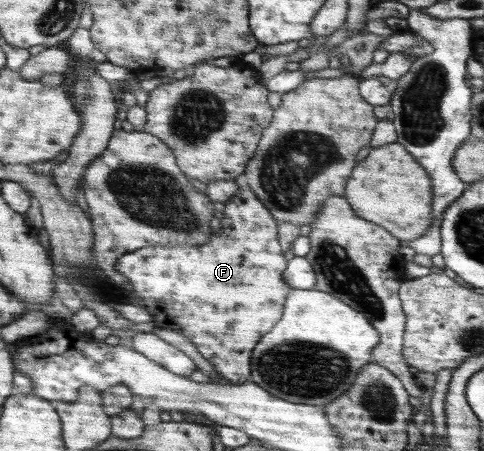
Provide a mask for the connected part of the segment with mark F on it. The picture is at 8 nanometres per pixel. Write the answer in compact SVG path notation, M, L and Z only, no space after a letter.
M246 188L246 190L238 189L238 192L230 200L227 200L219 206L218 215L221 217L222 229L220 229L216 236L210 238L208 244L204 244L204 246L194 246L194 248L164 248L164 246L155 244L154 246L150 246L150 248L144 247L138 251L122 256L122 258L118 260L118 263L115 264L115 269L129 278L134 289L134 296L136 296L133 304L146 309L146 312L153 318L152 323L154 326L170 329L182 334L198 348L198 352L200 352L208 362L212 363L215 373L218 373L226 382L242 384L250 380L250 357L254 346L258 344L258 340L260 340L268 330L272 330L274 324L280 321L286 294L288 294L292 288L288 286L283 279L283 272L285 271L288 260L284 257L284 250L279 243L277 233L279 223L251 190L248 190L248 188Z

